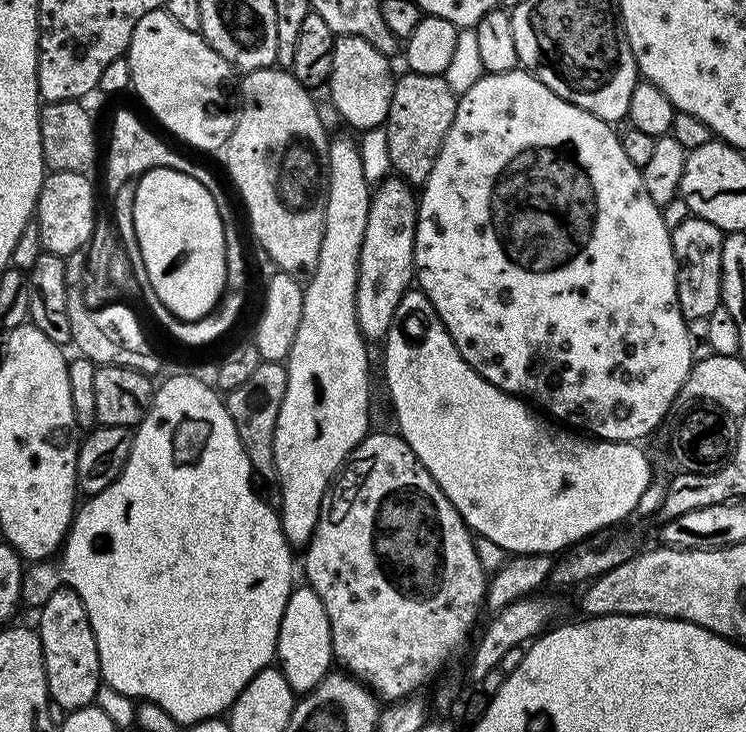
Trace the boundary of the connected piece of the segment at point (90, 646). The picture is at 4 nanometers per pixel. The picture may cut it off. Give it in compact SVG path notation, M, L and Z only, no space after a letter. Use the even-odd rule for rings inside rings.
M63 586L50 594L50 598L39 609L40 645L44 655L44 669L48 683L48 695L57 709L64 708L65 713L76 712L93 703L102 683L98 642L86 614L82 598L70 587Z

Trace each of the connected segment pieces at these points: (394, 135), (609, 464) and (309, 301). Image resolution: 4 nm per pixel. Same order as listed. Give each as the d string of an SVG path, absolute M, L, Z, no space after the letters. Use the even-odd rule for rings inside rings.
M405 71L403 75L401 80L399 77L393 83L390 110L382 127L389 143L391 171L407 184L422 186L426 182L430 170L434 170L434 162L438 158L438 154L442 150L442 142L450 130L450 122L454 122L458 94L449 86L444 76L409 71Z
M409 290L405 293L404 297L397 306L394 312L393 320L390 322L389 330L386 335L386 339L383 341L384 345L384 376L388 379L388 392L392 395L392 404L396 407L396 420L400 423L400 428L398 427L399 435L403 436L404 441L410 445L414 450L414 454L422 462L422 466L426 466L426 470L433 476L438 482L438 486L446 494L446 498L450 498L450 502L458 510L458 514L464 519L465 524L468 525L469 529L476 536L485 536L490 538L490 542L498 542L498 546L502 546L505 553L508 554L560 554L565 550L572 547L572 545L577 544L580 540L585 540L587 536L592 535L594 532L600 531L601 528L611 528L613 526L619 525L621 522L619 520L624 520L628 515L633 515L636 512L636 507L639 504L639 499L642 498L642 492L646 490L648 484L652 483L654 480L654 475L652 475L652 468L648 465L648 456L646 453L640 449L641 445L636 442L625 442L623 440L601 440L599 438L585 438L580 434L573 434L571 431L565 430L563 427L557 426L555 423L549 422L543 415L535 416L530 409L527 408L525 401L519 396L512 396L508 392L503 392L498 386L494 386L490 382L486 382L486 378L482 378L482 374L478 374L471 368L471 366L465 362L462 358L462 354L456 349L456 343L450 338L450 334L446 330L446 326L442 322L442 318L438 318L438 314L434 310L434 306L430 302L430 298L426 298L426 294L419 290Z
M333 137L329 141L326 153L326 175L328 177L327 194L324 200L322 246L318 250L318 266L312 271L310 279L304 288L304 301L302 302L302 322L298 322L298 334L294 334L294 346L290 350L286 367L288 370L288 381L286 382L286 398L282 398L282 410L278 410L278 422L274 430L274 442L272 443L272 457L276 463L275 479L280 479L280 506L278 513L281 528L285 538L292 546L307 545L308 539L314 534L314 530L320 521L320 507L324 505L324 497L330 491L330 485L335 481L338 473L343 469L346 461L351 457L352 451L364 441L370 431L368 425L368 348L363 333L359 330L359 324L355 316L356 287L359 282L359 256L362 250L362 242L366 230L366 219L369 217L369 202L371 200L372 188L364 176L359 145L348 138Z

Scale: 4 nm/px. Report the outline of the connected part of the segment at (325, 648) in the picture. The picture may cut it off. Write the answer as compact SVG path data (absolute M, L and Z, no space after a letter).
M296 586L289 594L277 634L275 659L286 682L290 682L292 691L297 694L314 690L314 686L318 686L318 682L333 671L330 618L326 618L326 606L322 606L322 598L318 598L313 588Z

